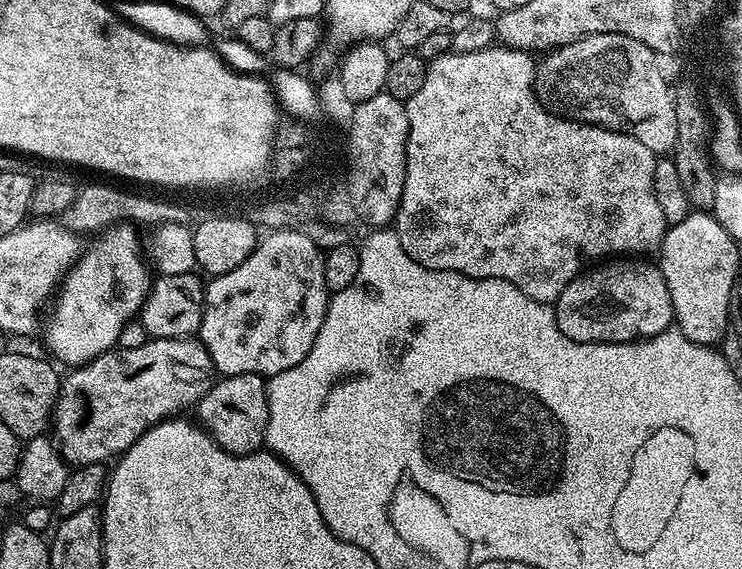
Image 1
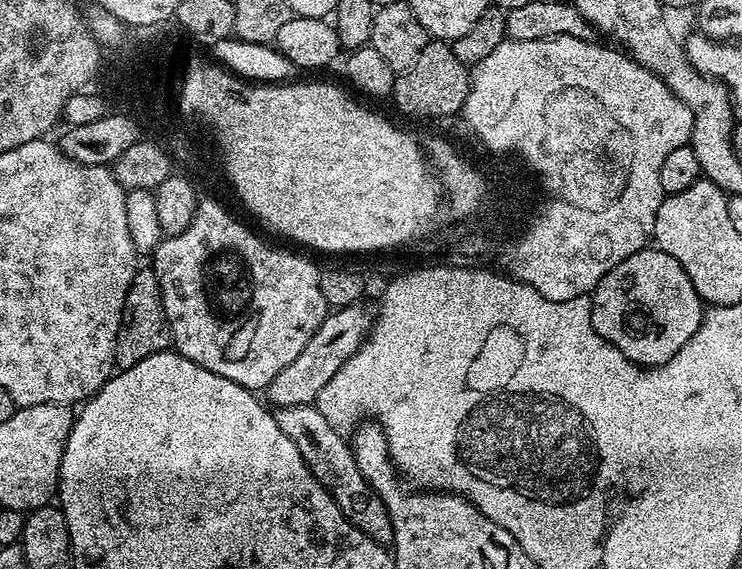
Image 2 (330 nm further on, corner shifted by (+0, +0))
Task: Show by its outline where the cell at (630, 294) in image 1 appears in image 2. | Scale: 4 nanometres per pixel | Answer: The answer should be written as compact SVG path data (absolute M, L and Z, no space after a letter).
M655 246L630 254L593 288L594 330L606 338L627 360L641 366L670 362L697 332L706 311L703 300L686 270L670 254Z

